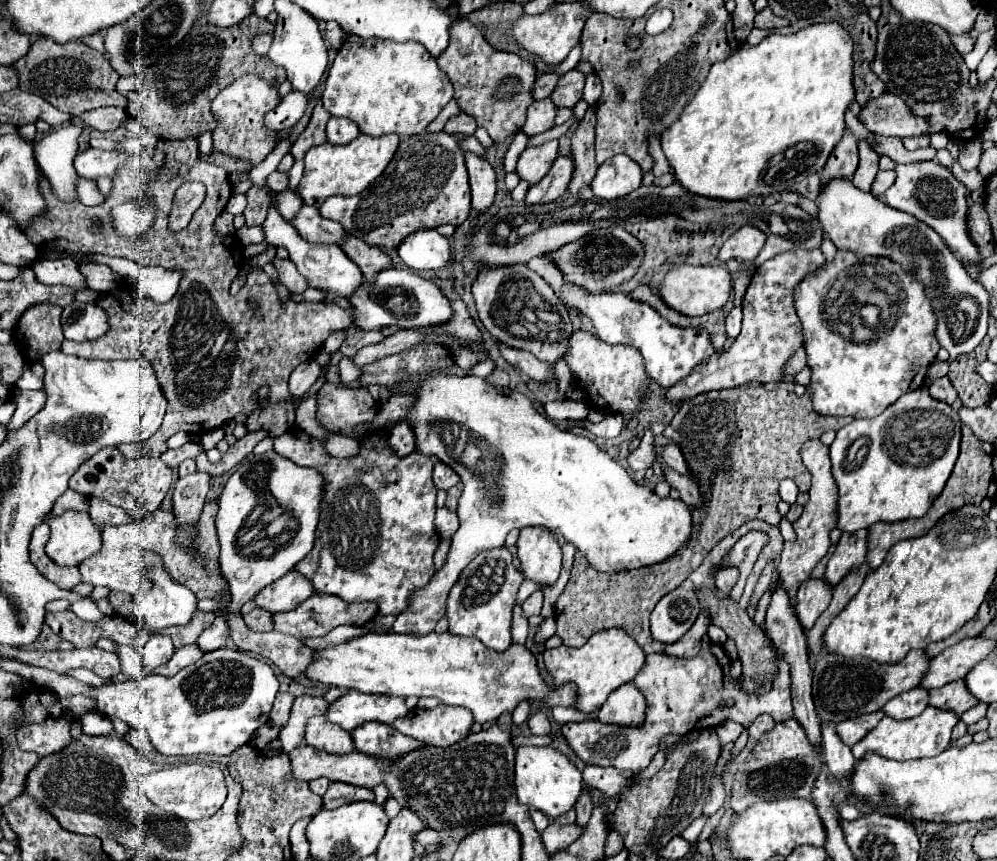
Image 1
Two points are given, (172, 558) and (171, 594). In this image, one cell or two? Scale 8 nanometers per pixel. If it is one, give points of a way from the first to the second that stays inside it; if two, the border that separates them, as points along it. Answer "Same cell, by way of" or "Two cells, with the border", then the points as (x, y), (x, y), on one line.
Two cells, with the border (146, 553), (155, 552), (163, 562), (169, 577), (179, 585), (184, 585), (187, 589), (190, 589), (195, 593), (198, 600)

